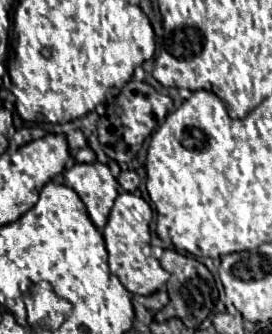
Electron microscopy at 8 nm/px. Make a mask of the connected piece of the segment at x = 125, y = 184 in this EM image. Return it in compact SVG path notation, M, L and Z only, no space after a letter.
M127 169L119 175L118 183L125 191L135 191L139 186L139 176L135 171Z

